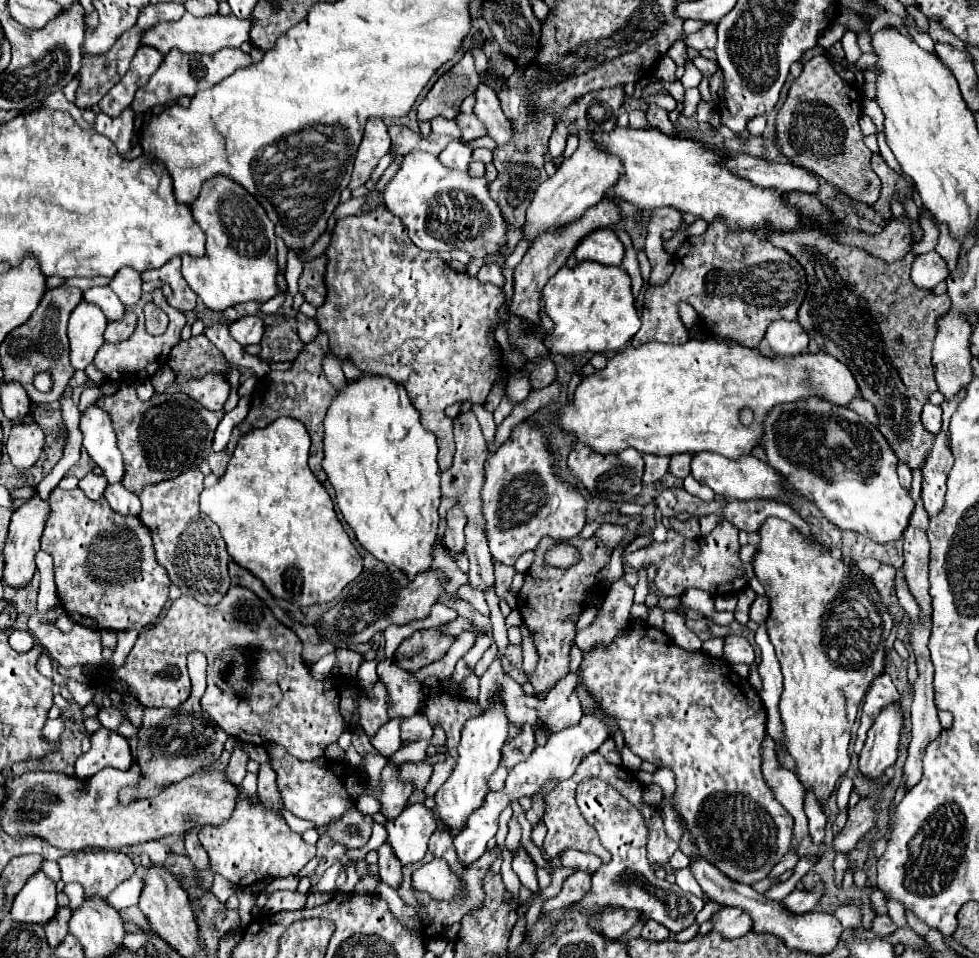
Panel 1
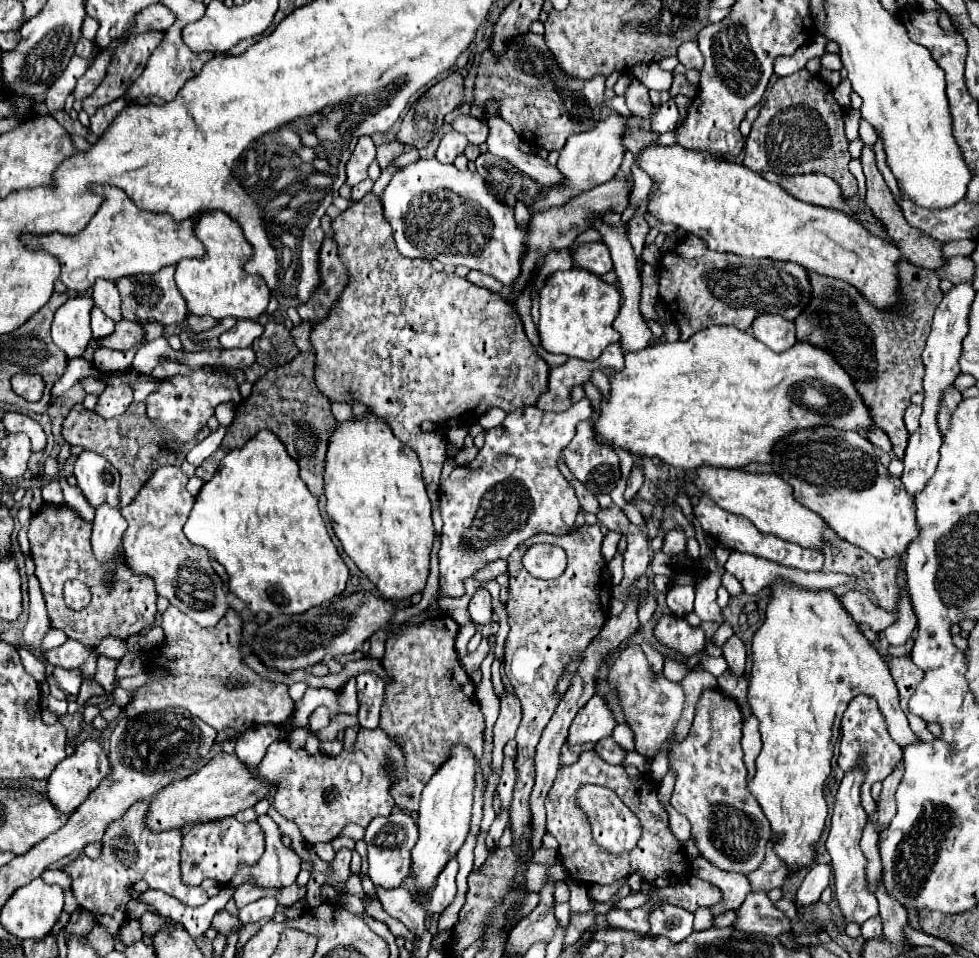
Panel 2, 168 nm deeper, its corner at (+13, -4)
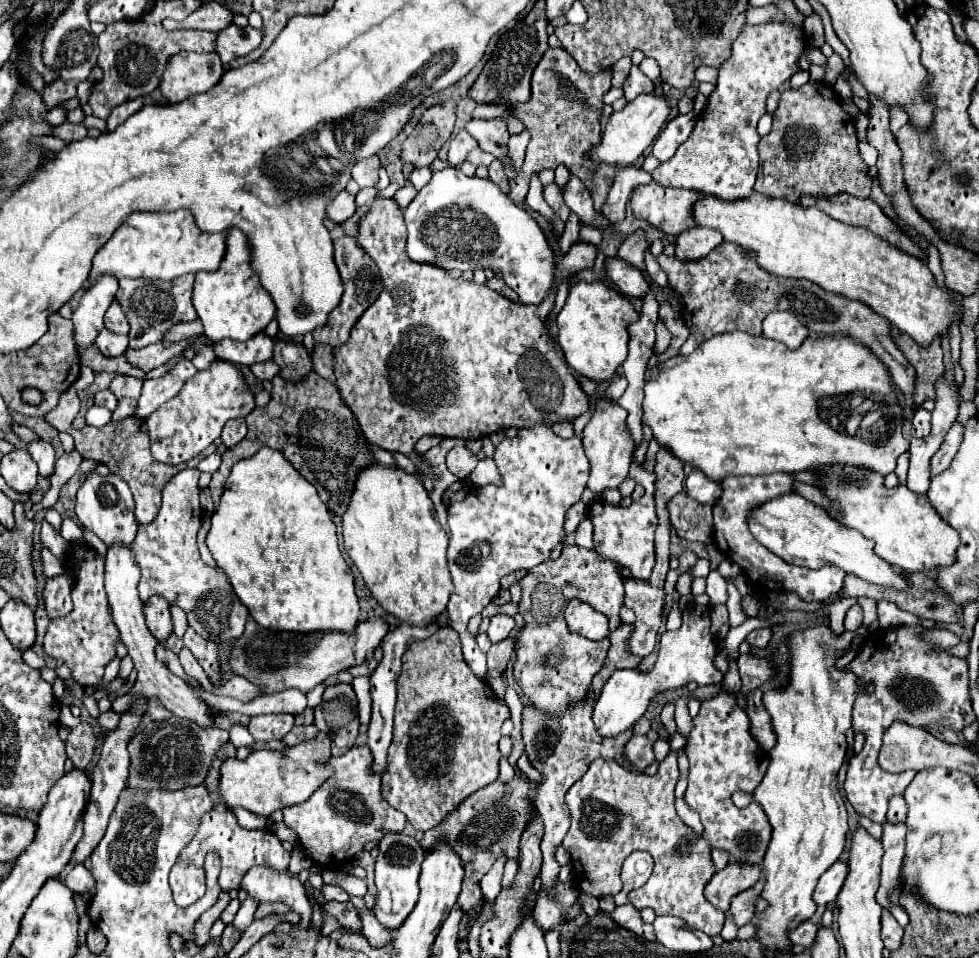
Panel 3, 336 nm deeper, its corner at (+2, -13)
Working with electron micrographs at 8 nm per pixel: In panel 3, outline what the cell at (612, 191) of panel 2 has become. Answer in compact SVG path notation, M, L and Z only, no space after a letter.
M654 181L648 183L648 185L638 185L634 191L632 191L632 197L630 197L630 207L634 211L634 215L638 219L644 219L644 221L650 221L654 227L658 227L660 231L664 233L670 233L670 235L678 235L682 233L684 229L688 227L694 227L694 221L692 221L692 205L696 203L696 199L700 197L700 193L696 191L682 191L682 189L662 189L660 185L656 185Z

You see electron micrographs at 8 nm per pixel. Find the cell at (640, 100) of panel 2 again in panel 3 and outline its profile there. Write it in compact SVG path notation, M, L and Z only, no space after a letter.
M632 67L630 69L630 75L628 75L626 83L624 83L624 97L626 97L626 101L630 103L638 95L652 93L652 91L654 91L654 83L638 67Z

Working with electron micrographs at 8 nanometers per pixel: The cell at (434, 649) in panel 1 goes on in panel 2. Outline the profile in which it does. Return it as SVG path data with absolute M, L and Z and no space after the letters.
M449 616L431 618L417 624L407 624L399 634L389 636L385 656L381 660L389 684L385 686L385 708L381 708L381 730L399 742L405 758L405 772L395 776L391 796L395 806L403 812L419 808L423 786L433 772L449 758L451 746L465 744L477 760L483 756L485 720L475 700L473 680L461 666L453 648L457 636L457 622Z

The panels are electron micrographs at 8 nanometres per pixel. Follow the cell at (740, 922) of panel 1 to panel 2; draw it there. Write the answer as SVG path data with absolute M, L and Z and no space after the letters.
M751 892L737 910L733 928L741 932L759 932L767 936L781 936L791 932L791 918L773 906L767 892Z

